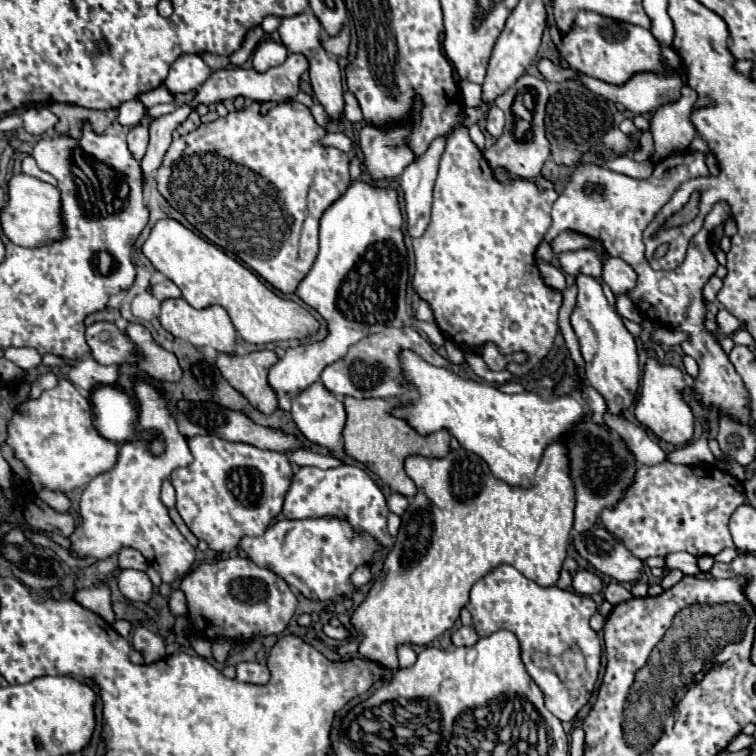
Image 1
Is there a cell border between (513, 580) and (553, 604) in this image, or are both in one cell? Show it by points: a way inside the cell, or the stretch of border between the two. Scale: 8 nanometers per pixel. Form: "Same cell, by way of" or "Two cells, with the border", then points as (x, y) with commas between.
Same cell, by way of (553, 606)

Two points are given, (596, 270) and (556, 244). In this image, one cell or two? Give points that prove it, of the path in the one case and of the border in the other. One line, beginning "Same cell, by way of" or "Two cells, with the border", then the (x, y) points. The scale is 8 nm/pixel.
Two cells, with the border (556, 258), (560, 254), (563, 254), (564, 252), (575, 252), (583, 249), (594, 249), (597, 250), (597, 253), (601, 253), (603, 255)

